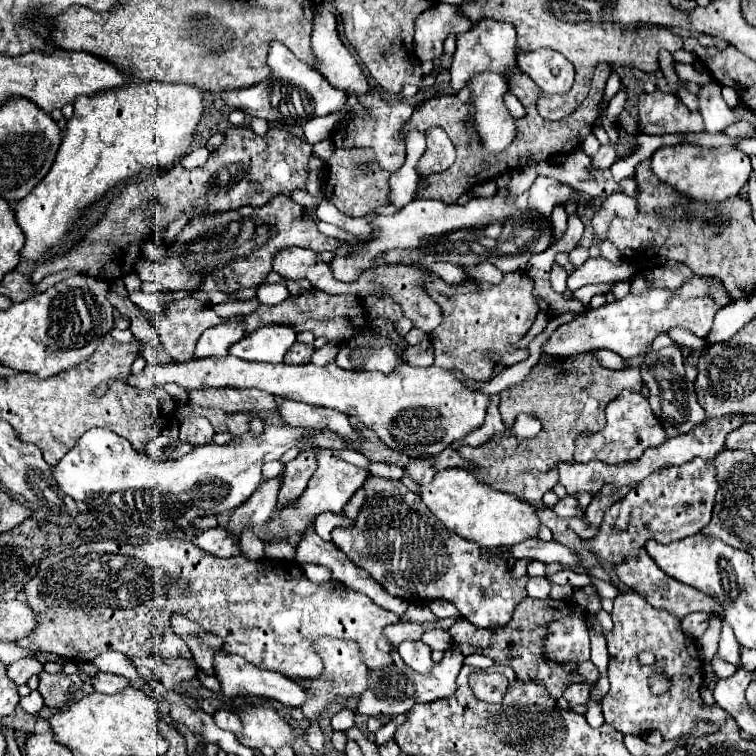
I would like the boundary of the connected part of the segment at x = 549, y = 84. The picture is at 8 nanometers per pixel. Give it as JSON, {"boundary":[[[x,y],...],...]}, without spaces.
{"boundary":[[[548,48],[518,54],[518,68],[530,74],[530,78],[546,94],[566,94],[572,88],[574,66],[568,62],[566,66],[558,68],[558,62],[560,62],[558,52],[548,50]]]}

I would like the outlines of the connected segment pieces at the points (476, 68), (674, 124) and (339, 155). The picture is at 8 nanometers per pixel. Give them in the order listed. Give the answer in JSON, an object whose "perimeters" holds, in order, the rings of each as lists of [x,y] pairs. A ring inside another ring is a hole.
{"perimeters":[[[[482,20],[476,28],[464,32],[464,34],[458,34],[456,52],[454,52],[454,60],[450,66],[452,94],[458,94],[470,82],[470,76],[478,74],[480,70],[496,68],[500,74],[504,70],[512,70],[516,66],[516,46],[514,44],[516,44],[514,26],[510,26],[506,22],[496,22],[496,20]]],[[[652,92],[638,98],[640,132],[644,134],[686,134],[704,132],[700,112],[690,112],[674,94]]],[[[334,148],[334,154],[326,160],[326,182],[322,184],[322,194],[346,216],[366,216],[390,202],[390,172],[378,168],[374,152],[370,148]]]]}

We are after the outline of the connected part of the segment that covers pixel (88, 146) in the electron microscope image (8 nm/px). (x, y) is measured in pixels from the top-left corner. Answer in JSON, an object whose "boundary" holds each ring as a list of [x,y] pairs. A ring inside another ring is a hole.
{"boundary":[[[150,80],[102,90],[92,96],[78,96],[74,100],[74,114],[66,124],[66,132],[48,176],[42,178],[38,186],[34,186],[30,194],[16,204],[16,218],[22,232],[26,234],[26,246],[20,252],[22,258],[38,260],[46,256],[48,248],[56,244],[62,246],[66,242],[68,230],[82,216],[84,208],[100,200],[118,182],[138,174],[142,168],[164,168],[176,164],[186,154],[202,112],[202,90],[194,84],[162,84]]]}

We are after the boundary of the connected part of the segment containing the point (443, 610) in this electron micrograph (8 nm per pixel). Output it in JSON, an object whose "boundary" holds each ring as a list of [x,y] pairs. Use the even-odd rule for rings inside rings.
{"boundary":[[[434,600],[434,604],[428,604],[428,608],[438,616],[438,618],[450,618],[450,616],[456,616],[456,608],[454,604],[446,602],[446,600]]]}

